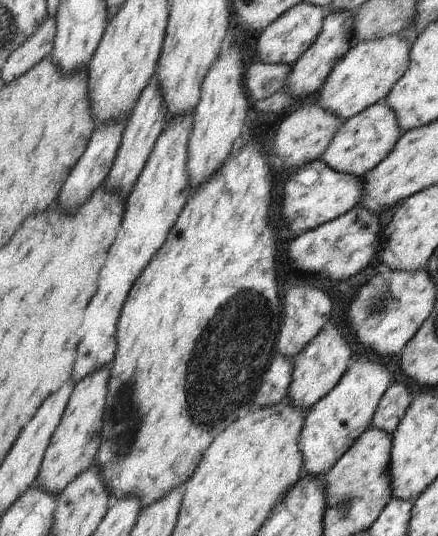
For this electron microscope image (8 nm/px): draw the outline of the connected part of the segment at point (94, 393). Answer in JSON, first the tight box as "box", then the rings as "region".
{"box":[34,366,110,495],"region":[[[110,366],[93,372],[74,385],[57,429],[51,436],[34,486],[59,495],[80,473],[95,465],[101,443],[102,421],[106,404]]]}

